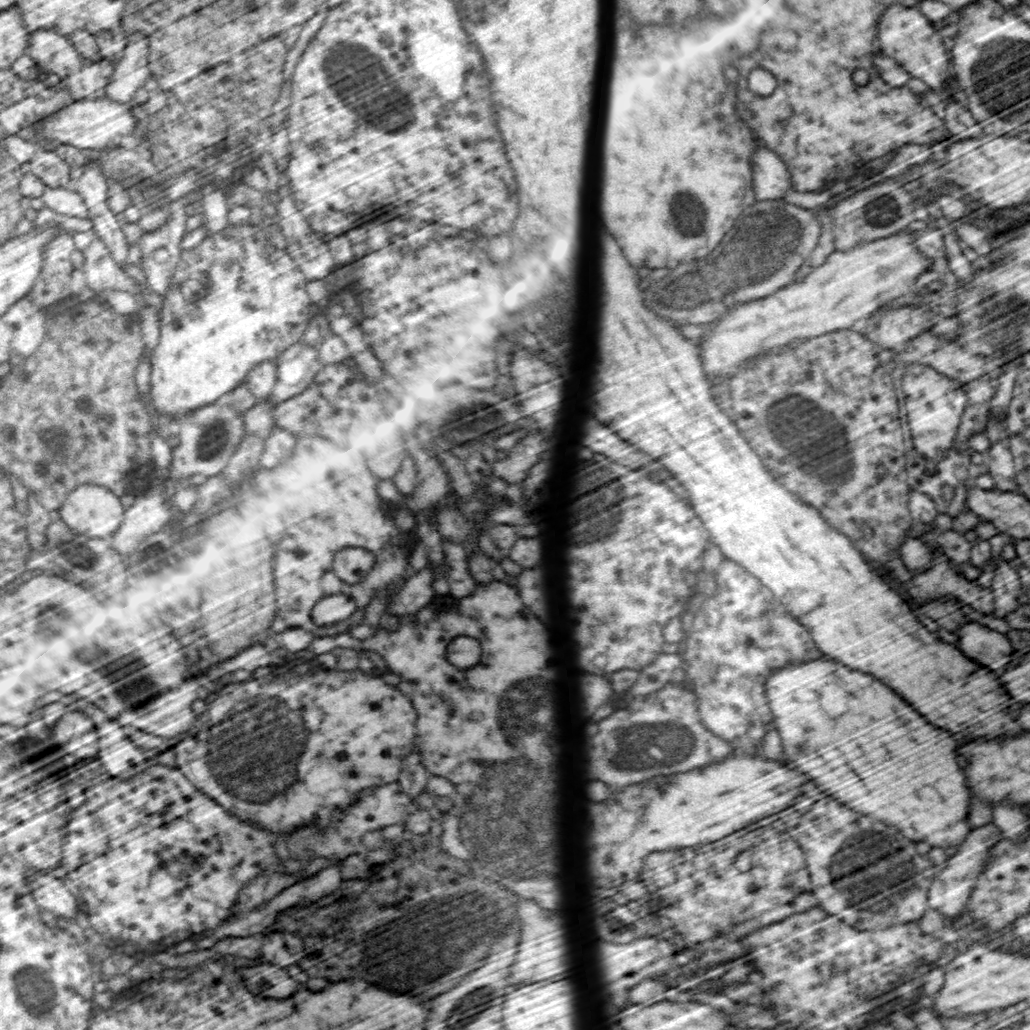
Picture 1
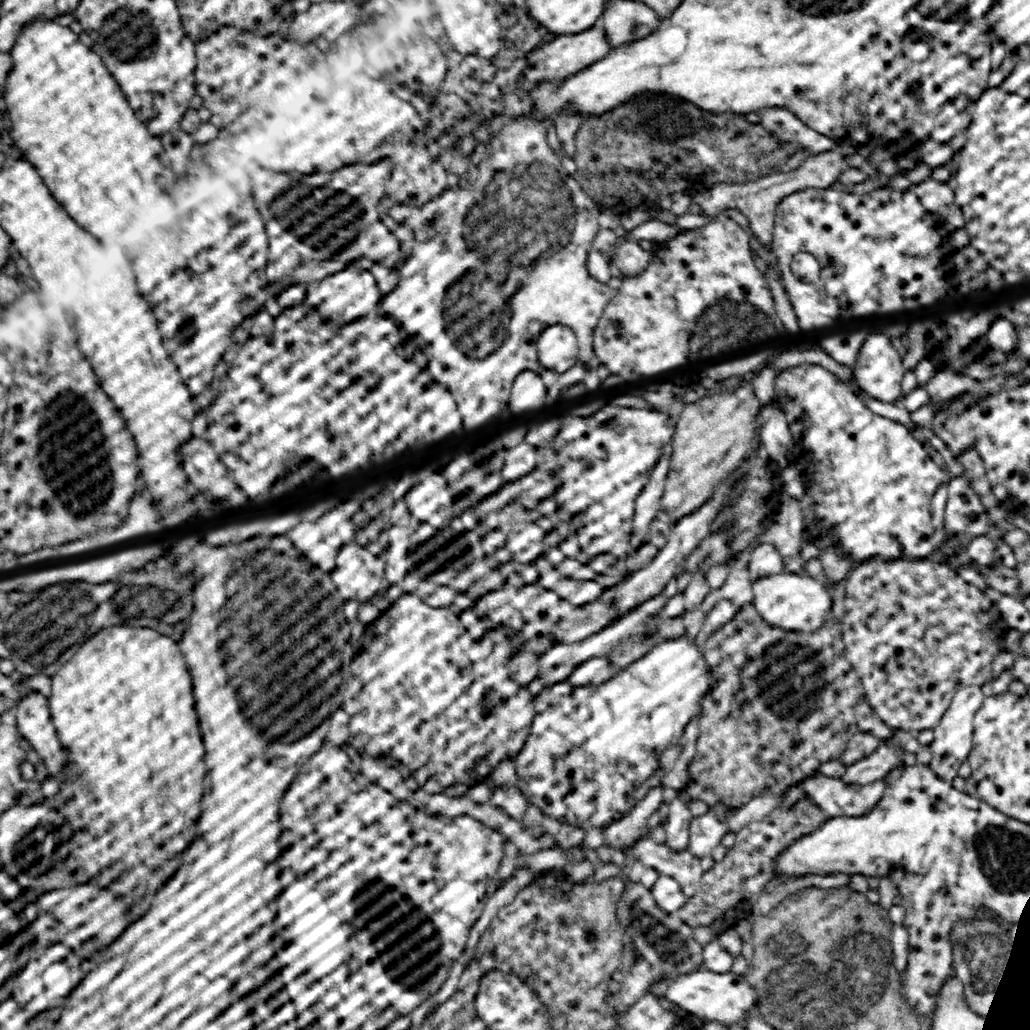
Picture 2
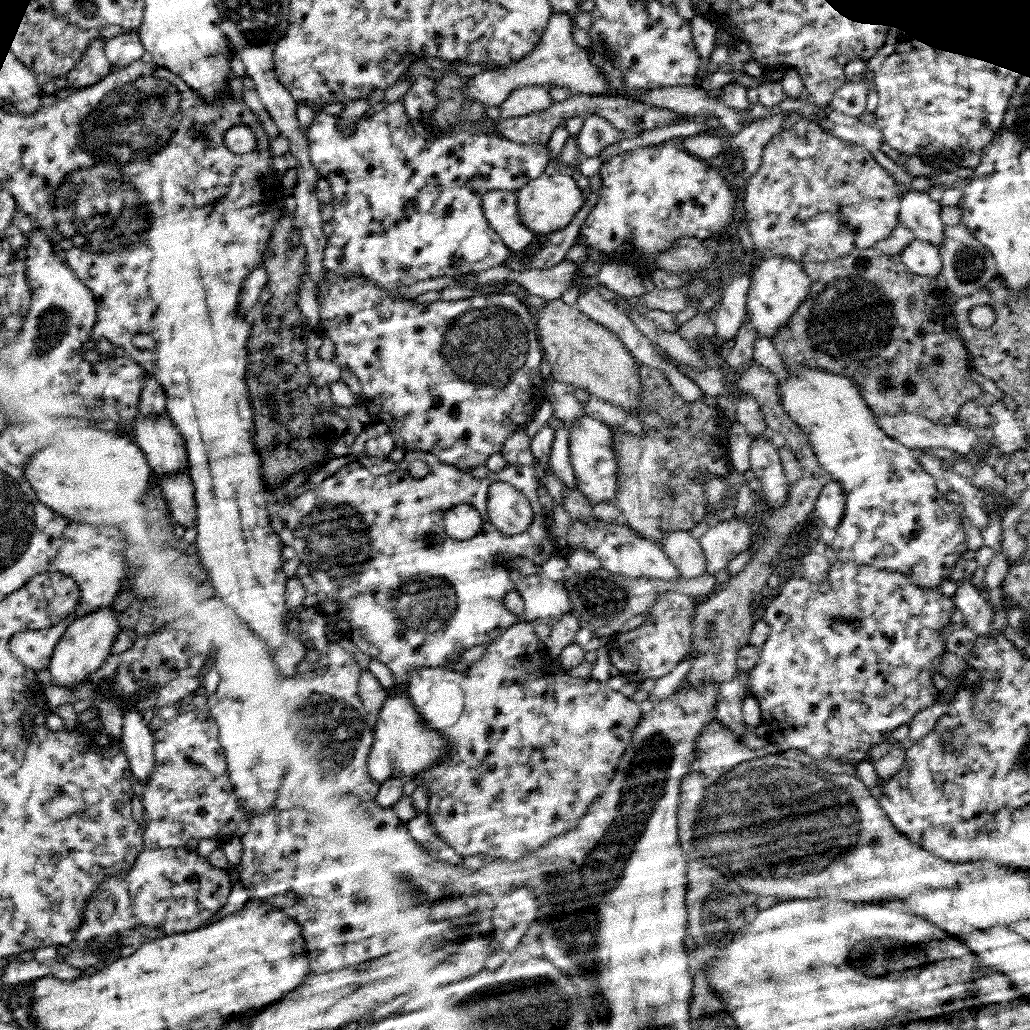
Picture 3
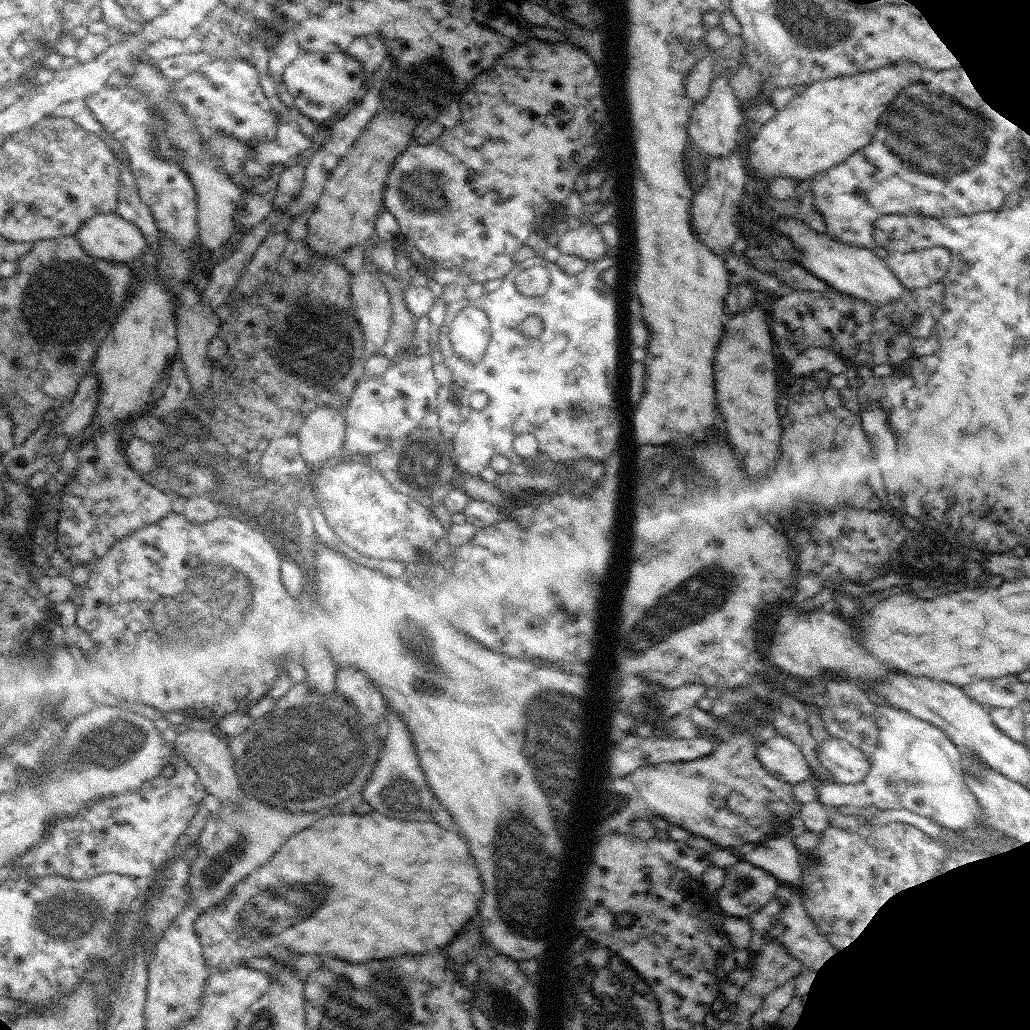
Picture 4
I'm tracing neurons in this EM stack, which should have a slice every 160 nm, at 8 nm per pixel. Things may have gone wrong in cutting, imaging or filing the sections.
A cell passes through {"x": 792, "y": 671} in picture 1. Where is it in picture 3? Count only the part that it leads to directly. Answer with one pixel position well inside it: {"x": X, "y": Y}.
{"x": 190, "y": 983}

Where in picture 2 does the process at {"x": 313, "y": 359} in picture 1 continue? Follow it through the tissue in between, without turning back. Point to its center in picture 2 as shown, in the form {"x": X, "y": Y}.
{"x": 555, "y": 665}

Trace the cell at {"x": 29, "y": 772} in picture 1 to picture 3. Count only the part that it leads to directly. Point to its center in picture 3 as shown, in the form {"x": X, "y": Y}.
{"x": 353, "y": 29}

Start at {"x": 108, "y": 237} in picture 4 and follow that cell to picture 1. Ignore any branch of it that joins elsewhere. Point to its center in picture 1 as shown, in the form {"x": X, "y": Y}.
{"x": 91, "y": 511}

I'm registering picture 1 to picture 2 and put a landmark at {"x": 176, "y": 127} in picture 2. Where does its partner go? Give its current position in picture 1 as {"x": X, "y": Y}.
{"x": 801, "y": 807}

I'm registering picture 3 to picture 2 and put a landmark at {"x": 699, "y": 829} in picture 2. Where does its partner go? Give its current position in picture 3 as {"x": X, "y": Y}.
{"x": 992, "y": 428}

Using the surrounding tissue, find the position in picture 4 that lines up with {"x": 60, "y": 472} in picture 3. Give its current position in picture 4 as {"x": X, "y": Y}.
{"x": 828, "y": 119}

